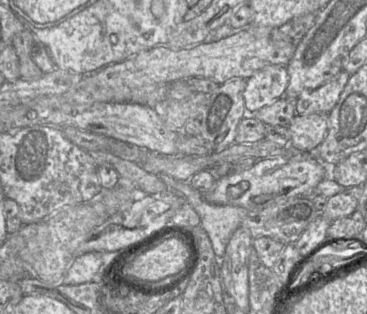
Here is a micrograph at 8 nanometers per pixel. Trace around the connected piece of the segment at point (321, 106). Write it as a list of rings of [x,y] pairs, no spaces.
[[[343,70],[317,89],[304,91],[295,100],[296,114],[329,114],[337,104],[350,76]]]

